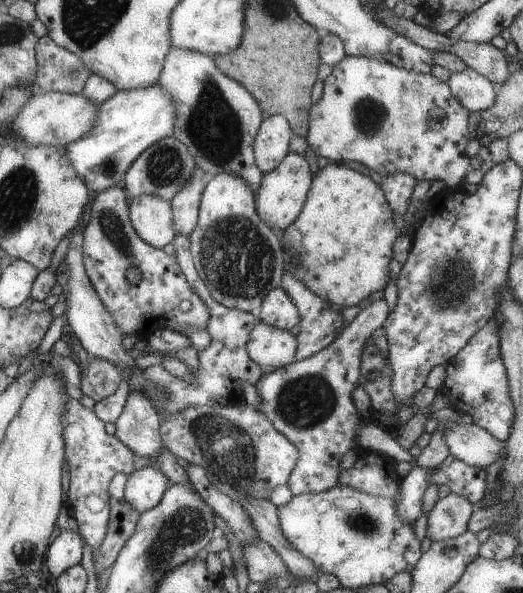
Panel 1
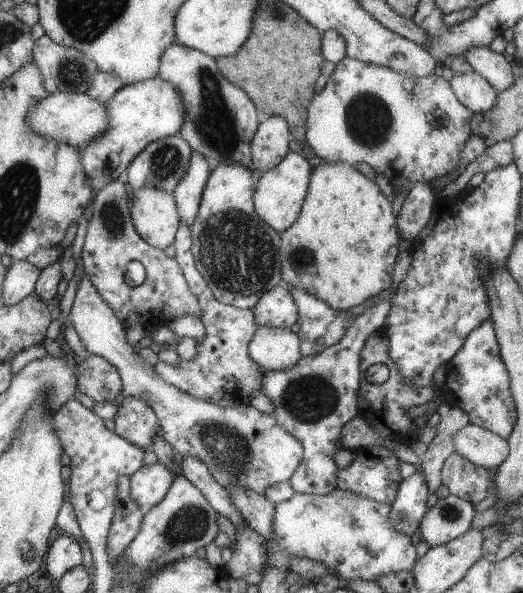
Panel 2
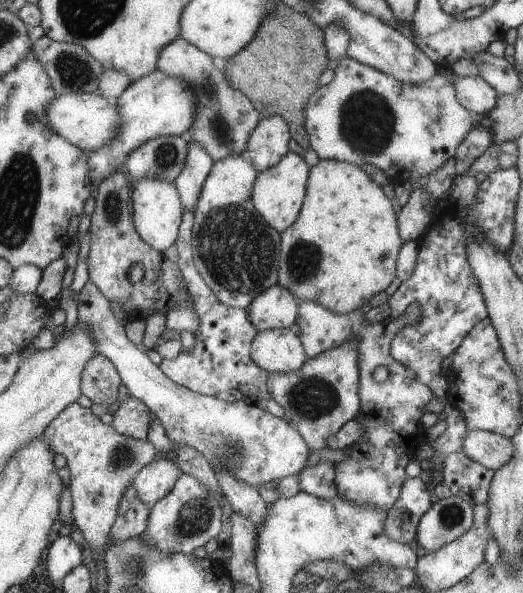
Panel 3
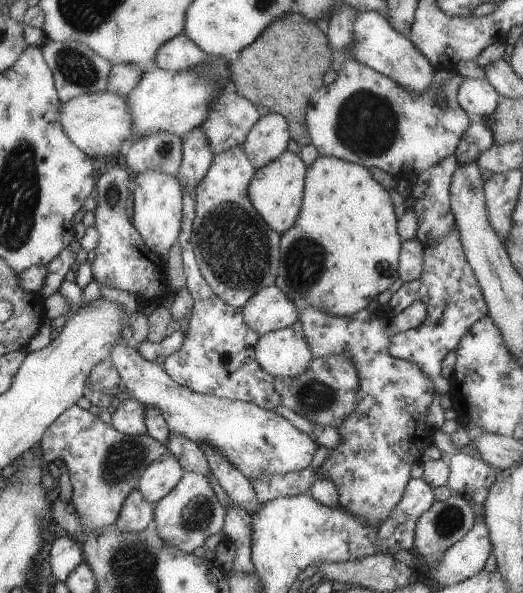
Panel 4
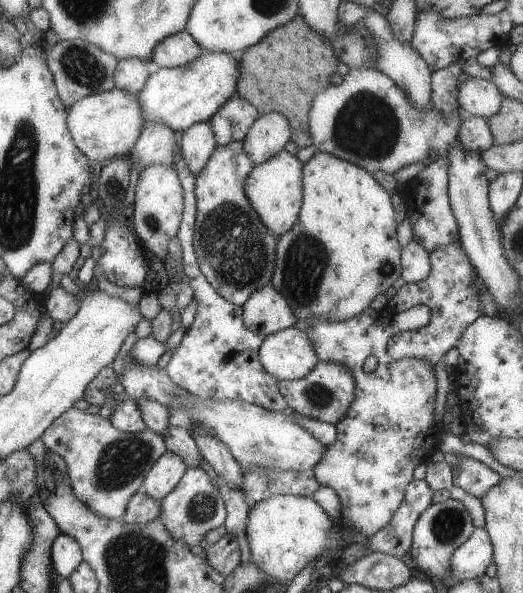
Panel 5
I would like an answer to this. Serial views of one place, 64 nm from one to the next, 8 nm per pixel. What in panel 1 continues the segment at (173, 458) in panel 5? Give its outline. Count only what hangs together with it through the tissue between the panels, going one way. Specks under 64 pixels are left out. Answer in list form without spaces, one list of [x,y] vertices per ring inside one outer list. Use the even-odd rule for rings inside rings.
[[[157,464],[136,469],[128,475],[125,499],[132,509],[142,514],[162,500],[170,484],[170,479]]]

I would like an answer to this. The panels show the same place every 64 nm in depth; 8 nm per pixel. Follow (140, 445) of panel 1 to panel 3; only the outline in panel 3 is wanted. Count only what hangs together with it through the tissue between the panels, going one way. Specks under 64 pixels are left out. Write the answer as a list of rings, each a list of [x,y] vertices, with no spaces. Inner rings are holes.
[[[123,396],[120,403],[111,423],[116,432],[135,439],[146,439],[150,423],[156,416],[146,404],[135,397]]]

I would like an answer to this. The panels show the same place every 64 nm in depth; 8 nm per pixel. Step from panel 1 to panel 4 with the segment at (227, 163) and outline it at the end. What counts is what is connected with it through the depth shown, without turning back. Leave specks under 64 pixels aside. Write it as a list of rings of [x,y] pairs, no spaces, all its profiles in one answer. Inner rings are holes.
[[[183,32],[158,47],[155,62],[160,69],[185,71],[207,65],[210,57]],[[223,87],[201,124],[214,154],[242,147],[249,130],[261,114],[233,87]]]

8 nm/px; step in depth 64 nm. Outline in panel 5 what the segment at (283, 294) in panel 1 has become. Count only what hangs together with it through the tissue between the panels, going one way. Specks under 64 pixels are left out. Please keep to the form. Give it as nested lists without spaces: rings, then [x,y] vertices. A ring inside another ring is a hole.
[[[273,284],[253,292],[241,307],[246,328],[264,338],[297,322],[290,305]]]

